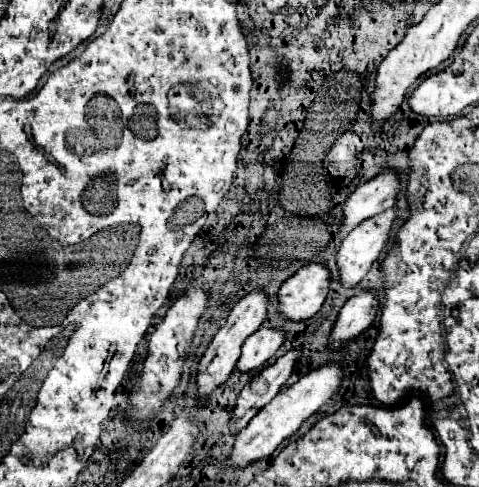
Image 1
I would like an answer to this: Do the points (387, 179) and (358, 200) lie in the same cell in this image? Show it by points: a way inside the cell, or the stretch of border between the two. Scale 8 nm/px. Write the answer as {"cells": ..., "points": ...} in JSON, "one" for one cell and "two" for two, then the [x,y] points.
{"cells":"one","points":[[376,196],[361,205]]}

